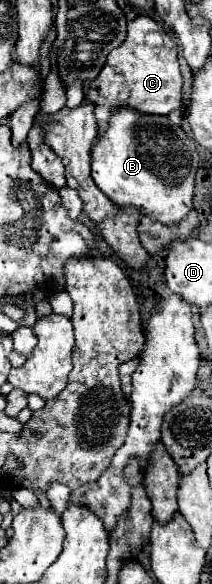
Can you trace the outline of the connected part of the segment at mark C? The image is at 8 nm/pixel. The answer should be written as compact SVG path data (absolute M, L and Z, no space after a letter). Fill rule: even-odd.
M136 17L128 23L126 39L110 51L96 79L84 89L84 103L96 105L96 121L100 137L108 129L110 115L116 109L134 109L146 115L168 115L182 105L182 75L178 67L176 41L154 19Z

